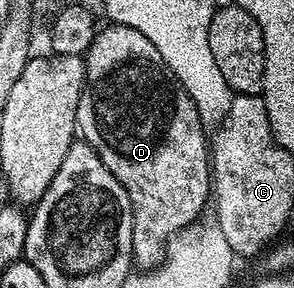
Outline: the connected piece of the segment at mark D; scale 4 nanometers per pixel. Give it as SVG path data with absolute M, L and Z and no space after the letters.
M115 23L107 26L109 29L101 28L89 46L84 57L84 89L78 99L78 111L76 112L76 127L79 136L87 142L89 147L99 155L102 163L116 179L122 183L122 187L128 193L130 207L132 208L132 260L141 270L150 271L154 269L164 258L168 241L179 233L181 229L197 224L201 220L200 212L204 209L204 204L210 201L210 141L204 132L206 126L203 119L199 117L198 107L191 101L190 95L183 86L176 80L175 74L168 69L168 65L158 55L158 47L142 35L142 31L134 31L134 27L126 27Z

